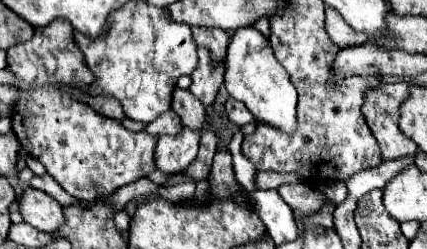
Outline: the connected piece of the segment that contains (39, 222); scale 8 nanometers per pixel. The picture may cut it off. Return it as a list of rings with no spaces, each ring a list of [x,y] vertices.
[[[27,187],[21,197],[17,197],[19,213],[25,223],[33,225],[39,231],[57,233],[63,225],[63,207],[47,193]]]

